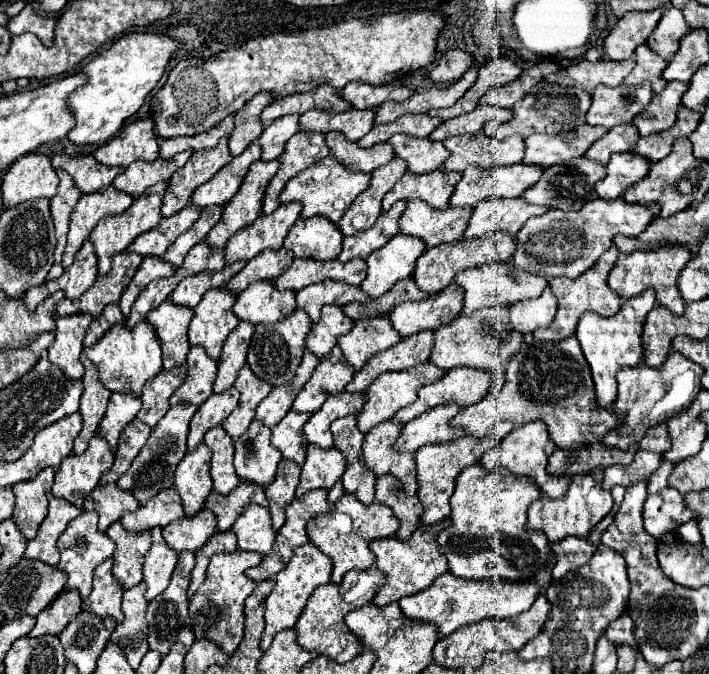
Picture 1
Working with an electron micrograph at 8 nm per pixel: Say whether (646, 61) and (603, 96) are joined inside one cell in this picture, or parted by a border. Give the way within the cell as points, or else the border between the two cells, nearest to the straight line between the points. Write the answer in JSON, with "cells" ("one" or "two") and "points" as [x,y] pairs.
{"cells":"two","points":[[623,83],[625,85],[637,86],[642,84],[642,82],[649,80],[650,84],[652,85],[652,90],[654,94]]}

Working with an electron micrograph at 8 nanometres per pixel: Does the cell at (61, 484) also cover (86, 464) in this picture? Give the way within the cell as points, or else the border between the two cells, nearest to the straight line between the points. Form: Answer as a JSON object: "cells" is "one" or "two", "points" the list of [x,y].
{"cells":"one","points":[[71,461]]}

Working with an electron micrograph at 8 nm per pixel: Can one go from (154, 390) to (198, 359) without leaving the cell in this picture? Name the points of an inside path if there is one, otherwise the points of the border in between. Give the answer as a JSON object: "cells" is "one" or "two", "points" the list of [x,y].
{"cells":"two","points":[[170,405],[171,395],[173,395],[173,393],[179,387],[181,387],[181,385],[185,382],[185,379],[187,378],[188,363],[186,362]]}

